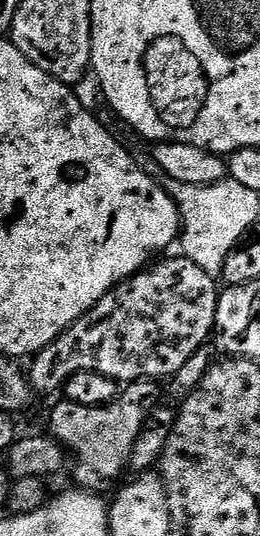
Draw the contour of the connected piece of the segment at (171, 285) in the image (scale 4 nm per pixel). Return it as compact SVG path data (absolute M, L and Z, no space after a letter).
M172 255L169 261L164 261L161 265L153 264L151 267L145 268L143 271L135 273L133 277L128 278L127 281L116 286L111 293L108 293L101 301L95 305L91 312L87 314L81 321L76 321L75 324L63 333L59 339L55 341L50 347L46 347L35 357L31 358L30 365L32 365L32 373L30 369L30 384L37 394L44 395L44 393L52 393L55 391L63 390L64 384L75 375L75 373L101 373L110 379L114 379L117 383L131 383L142 381L145 379L159 379L158 377L172 377L200 348L204 345L204 340L208 336L213 336L215 330L215 315L216 308L219 305L221 290L216 289L218 284L217 278L211 277L194 263L183 255Z

